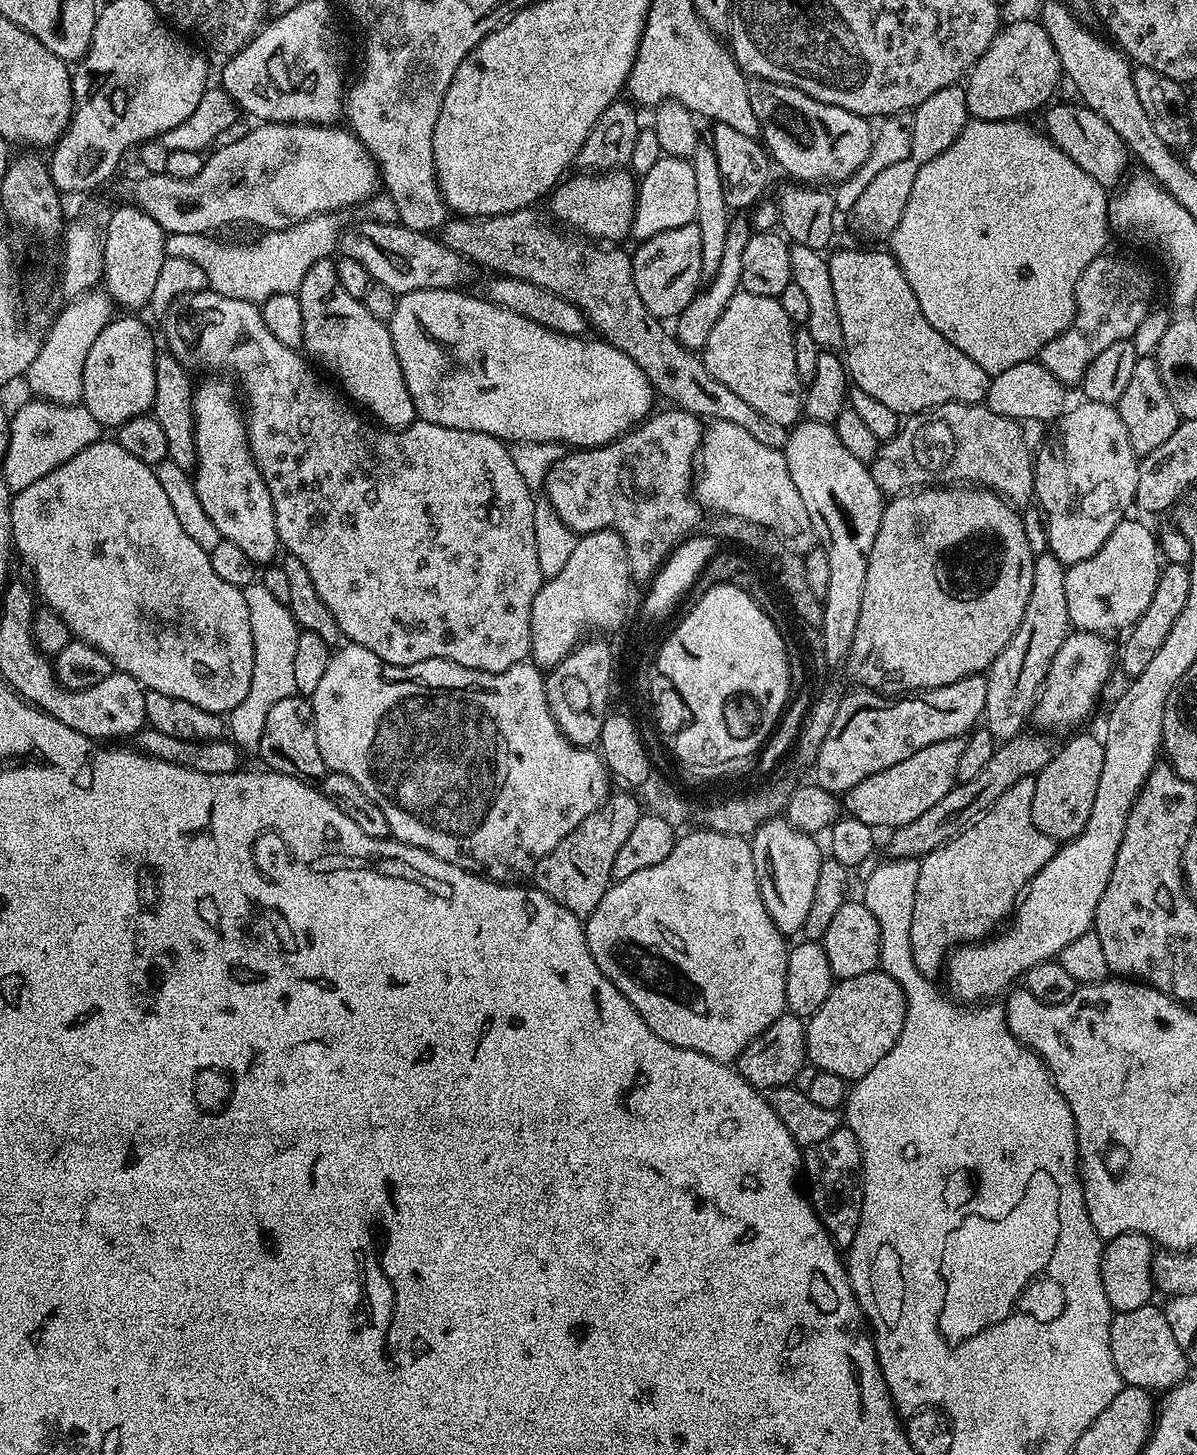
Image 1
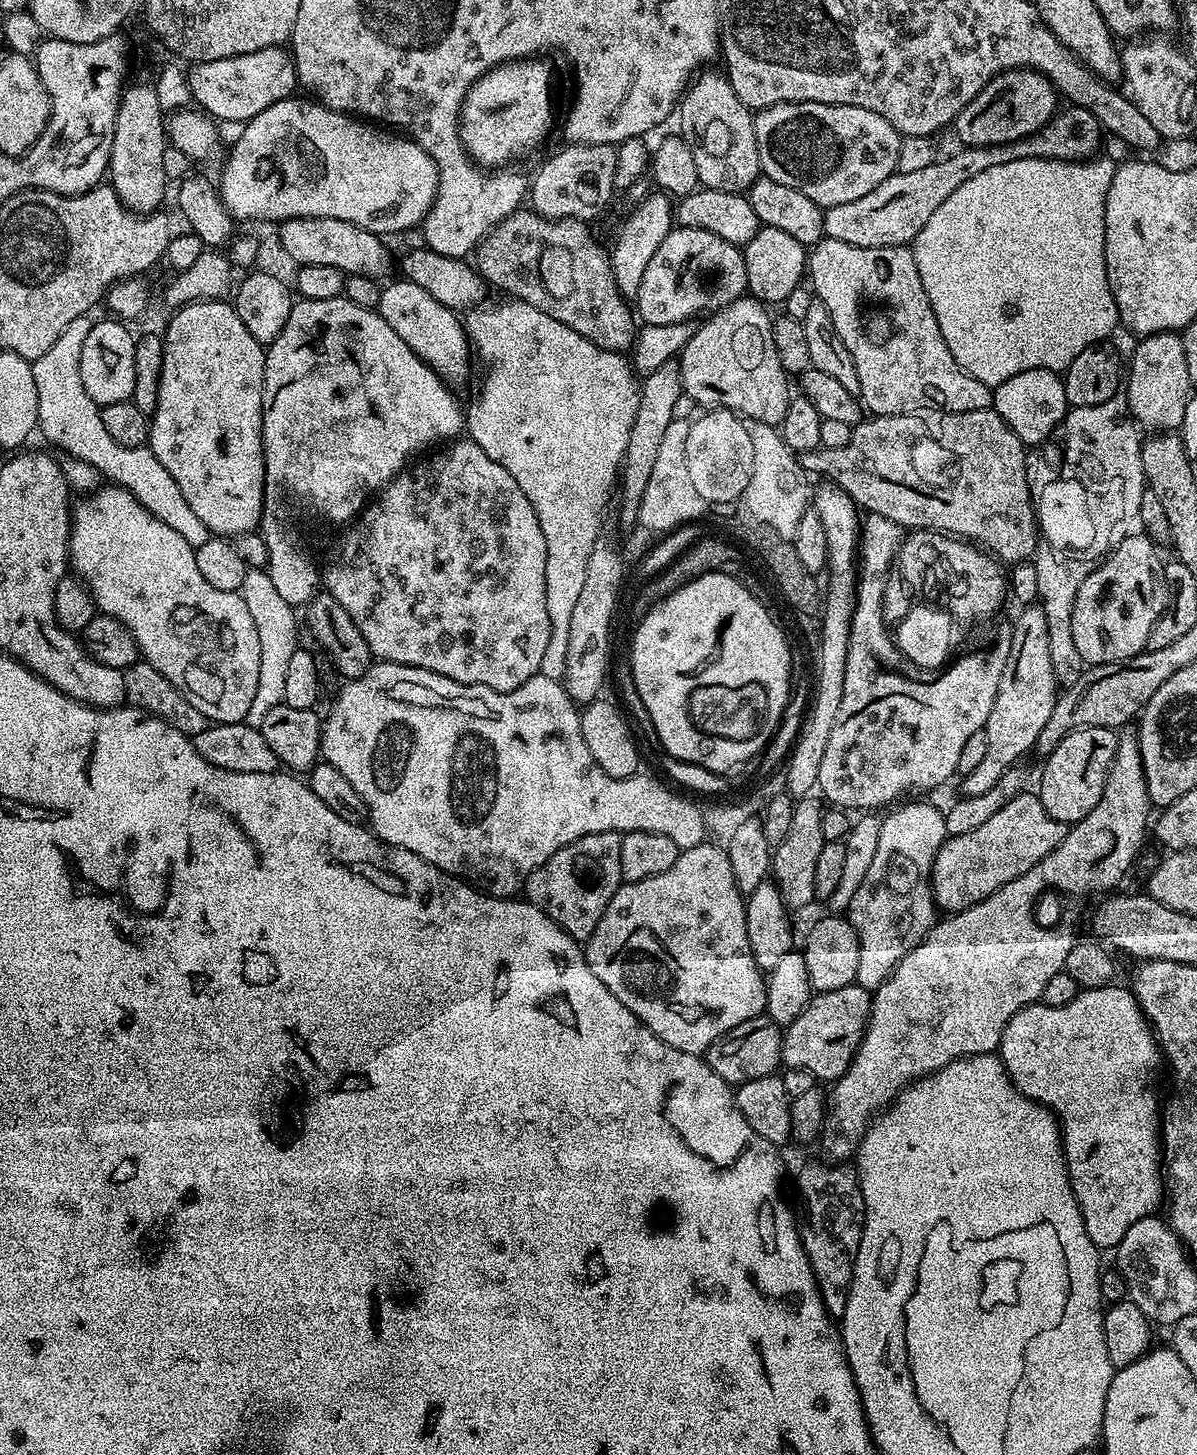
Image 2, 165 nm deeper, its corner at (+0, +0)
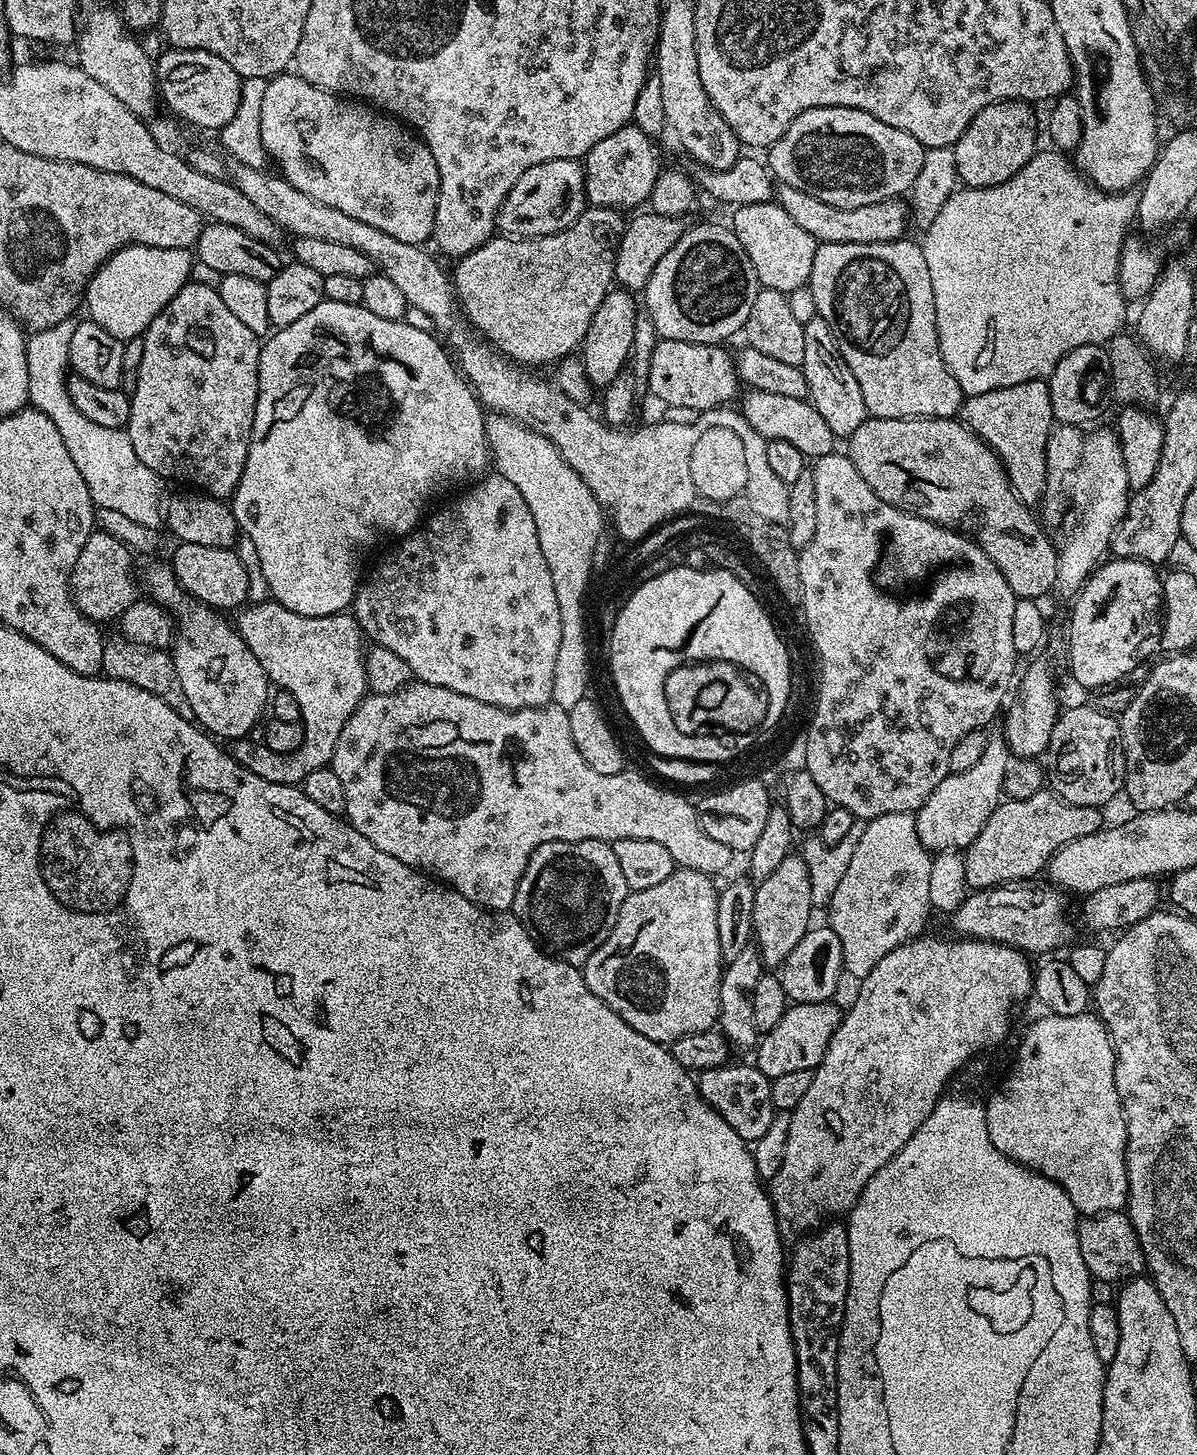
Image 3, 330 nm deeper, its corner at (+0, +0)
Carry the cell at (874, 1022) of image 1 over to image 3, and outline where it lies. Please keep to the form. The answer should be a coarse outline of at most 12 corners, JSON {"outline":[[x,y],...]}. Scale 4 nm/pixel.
{"outline":[[832,1002],[792,1004],[759,1037],[769,1080],[818,1067],[842,1019]]}

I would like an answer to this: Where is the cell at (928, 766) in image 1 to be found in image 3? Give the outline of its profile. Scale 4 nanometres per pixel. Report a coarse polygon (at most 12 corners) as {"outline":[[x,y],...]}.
{"outline":[[789,854],[756,884],[752,938],[779,969],[813,923],[810,872]]}

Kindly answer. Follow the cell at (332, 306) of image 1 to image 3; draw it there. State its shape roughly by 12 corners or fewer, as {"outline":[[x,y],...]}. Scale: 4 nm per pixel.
{"outline":[[324,299],[263,341],[230,503],[269,597],[485,475],[427,327]]}

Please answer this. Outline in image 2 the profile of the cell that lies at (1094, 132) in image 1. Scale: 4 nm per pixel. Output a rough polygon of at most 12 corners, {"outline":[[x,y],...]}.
{"outline":[[1068,106],[1034,134],[961,147],[824,209],[824,236],[911,245],[974,174],[1037,156],[1087,162],[1102,136]]}

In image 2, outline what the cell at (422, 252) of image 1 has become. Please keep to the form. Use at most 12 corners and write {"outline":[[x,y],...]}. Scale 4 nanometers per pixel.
{"outline":[[311,216],[283,221],[293,265],[334,266],[388,278],[392,260],[375,232]]}

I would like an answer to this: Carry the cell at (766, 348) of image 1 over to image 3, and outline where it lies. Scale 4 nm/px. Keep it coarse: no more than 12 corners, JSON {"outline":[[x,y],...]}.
{"outline":[[657,339],[649,393],[692,414],[731,405],[727,347]]}

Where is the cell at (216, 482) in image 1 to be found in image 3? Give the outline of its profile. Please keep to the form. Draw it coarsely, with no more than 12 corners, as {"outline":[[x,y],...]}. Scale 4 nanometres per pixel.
{"outline":[[215,287],[150,322],[134,454],[231,497],[261,341]]}

